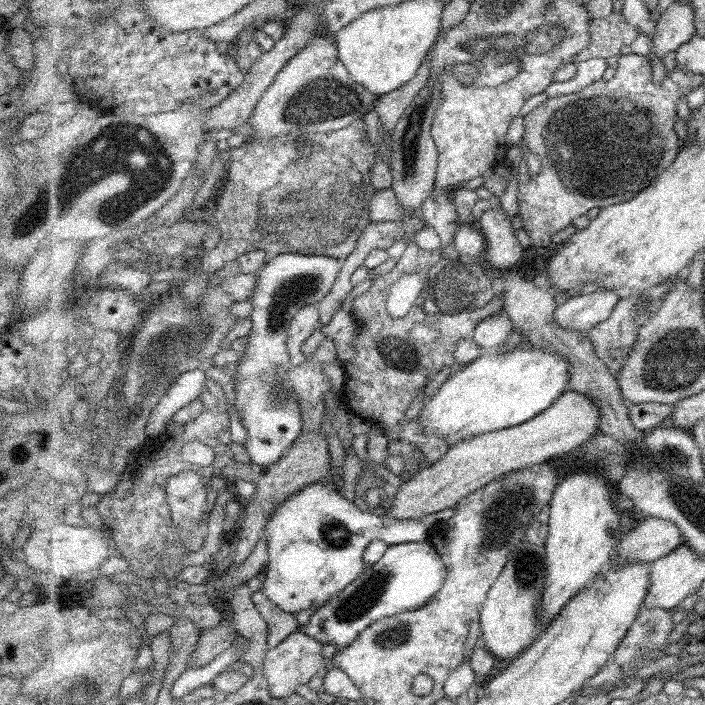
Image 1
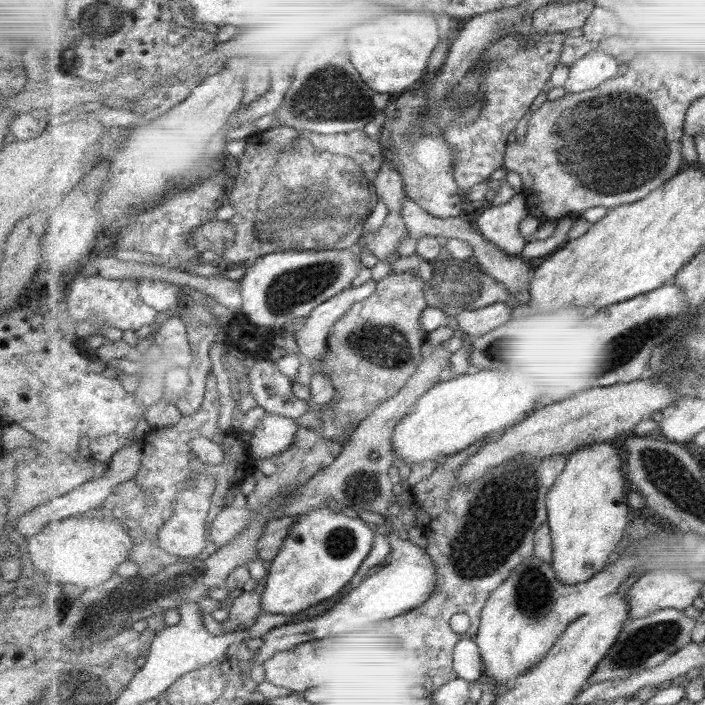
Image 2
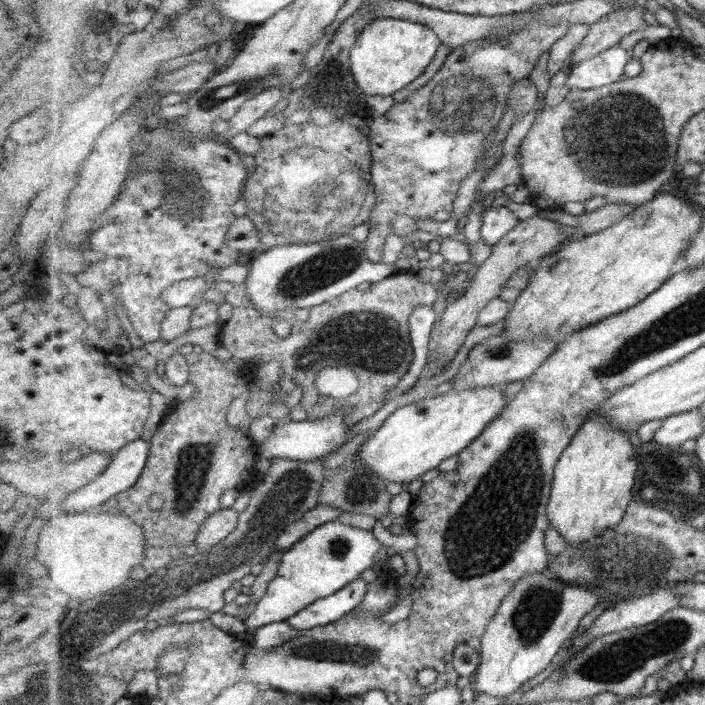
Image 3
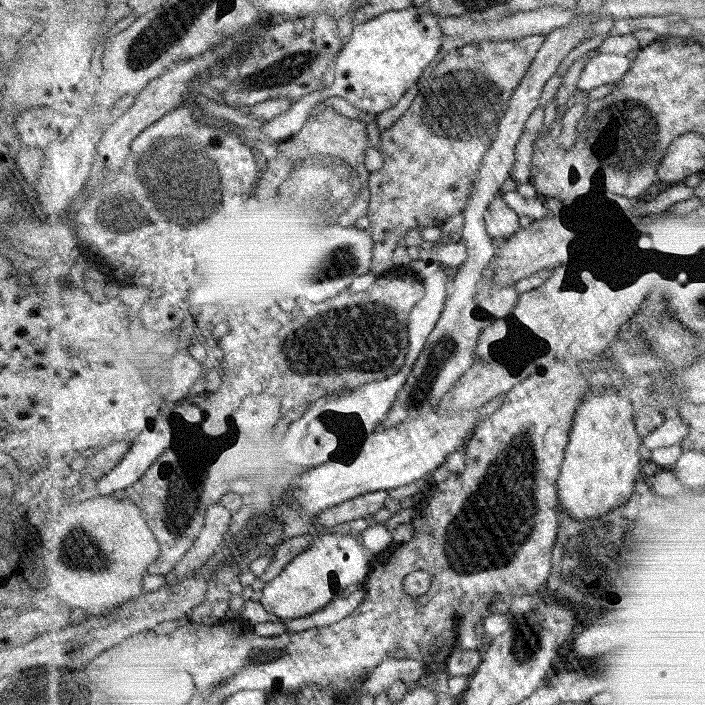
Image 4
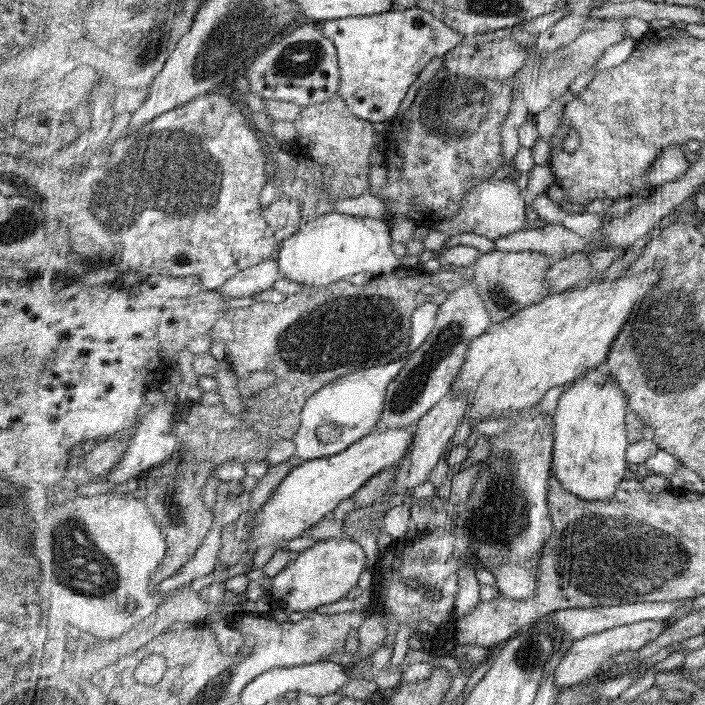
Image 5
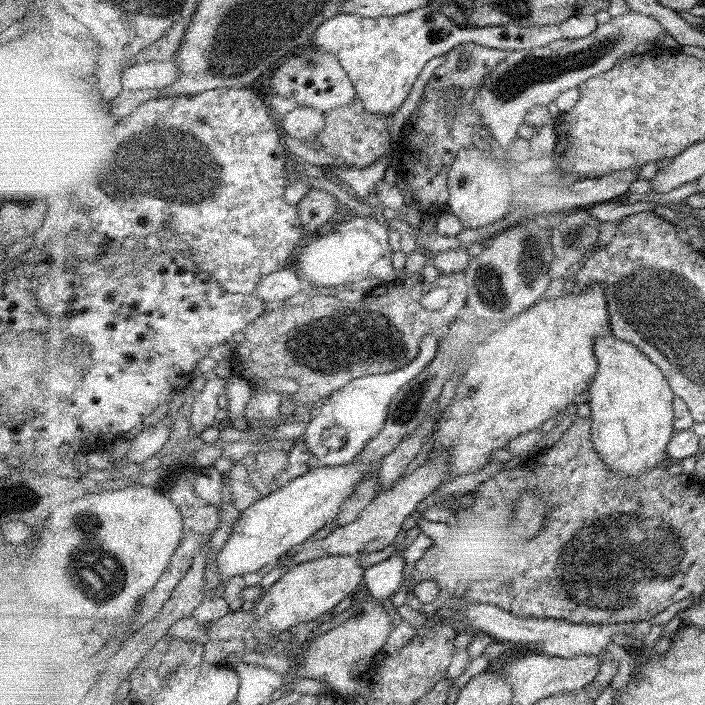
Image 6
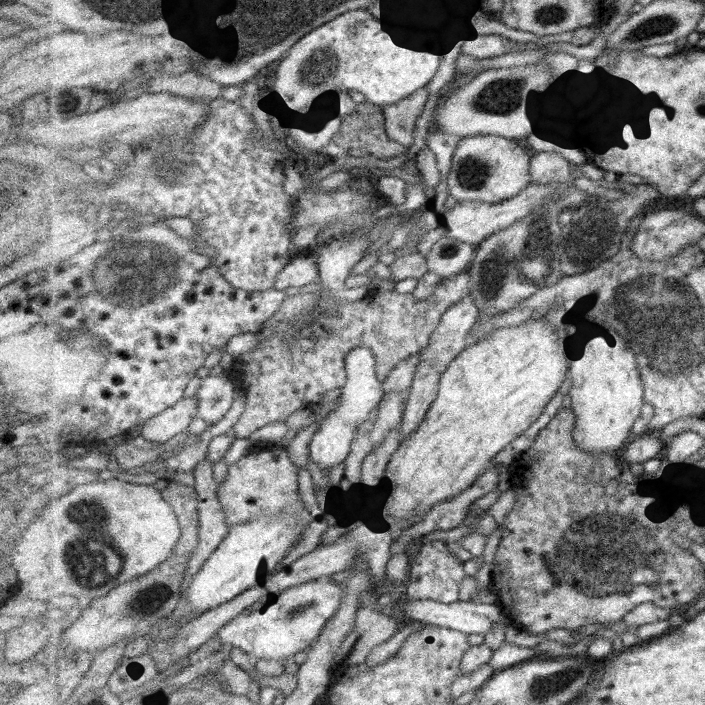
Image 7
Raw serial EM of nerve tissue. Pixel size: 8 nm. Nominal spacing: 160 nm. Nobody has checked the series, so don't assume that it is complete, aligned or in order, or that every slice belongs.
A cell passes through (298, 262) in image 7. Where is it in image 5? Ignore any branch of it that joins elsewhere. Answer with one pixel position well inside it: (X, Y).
(255, 280)

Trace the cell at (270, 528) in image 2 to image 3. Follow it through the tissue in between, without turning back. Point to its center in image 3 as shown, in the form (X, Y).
(314, 520)

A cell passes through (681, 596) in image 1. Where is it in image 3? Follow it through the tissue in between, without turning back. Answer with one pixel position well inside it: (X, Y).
(644, 610)

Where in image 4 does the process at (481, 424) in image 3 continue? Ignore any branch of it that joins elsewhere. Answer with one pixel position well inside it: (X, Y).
(387, 460)

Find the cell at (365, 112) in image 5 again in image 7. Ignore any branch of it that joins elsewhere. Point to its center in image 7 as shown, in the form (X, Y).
(386, 64)

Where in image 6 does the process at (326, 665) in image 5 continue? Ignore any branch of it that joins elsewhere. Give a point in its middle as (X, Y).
(257, 685)

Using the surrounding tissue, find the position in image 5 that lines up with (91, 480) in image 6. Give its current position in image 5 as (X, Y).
(72, 479)

